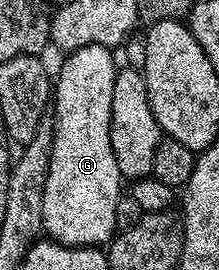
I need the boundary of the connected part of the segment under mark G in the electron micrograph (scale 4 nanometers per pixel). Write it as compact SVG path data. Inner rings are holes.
M85 45L70 52L53 79L53 110L55 136L48 176L45 177L43 228L50 238L67 247L97 247L110 244L117 228L117 201L121 198L119 186L125 183L113 157L111 140L111 110L113 109L113 81L117 62L110 50L101 45Z

